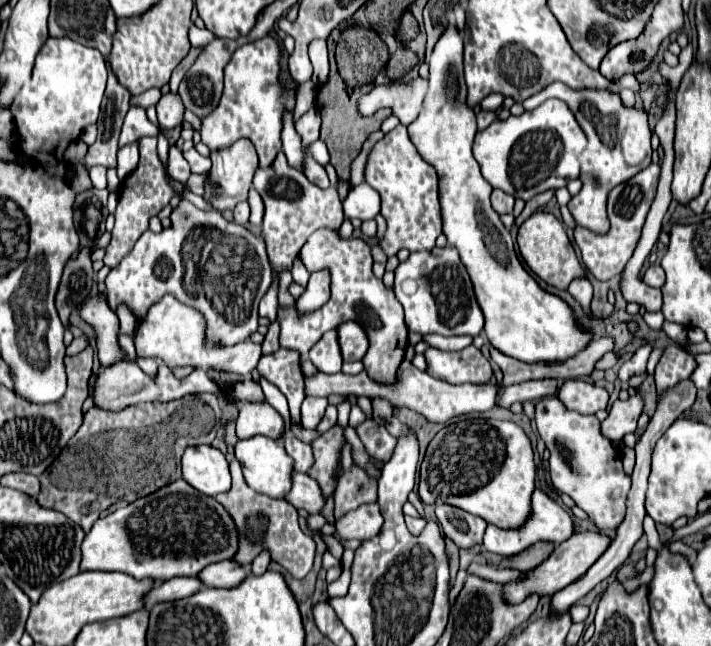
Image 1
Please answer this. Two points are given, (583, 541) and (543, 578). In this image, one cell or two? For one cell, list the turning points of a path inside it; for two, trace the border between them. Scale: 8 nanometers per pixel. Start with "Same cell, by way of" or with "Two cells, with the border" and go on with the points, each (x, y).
Same cell, by way of (557, 574)

